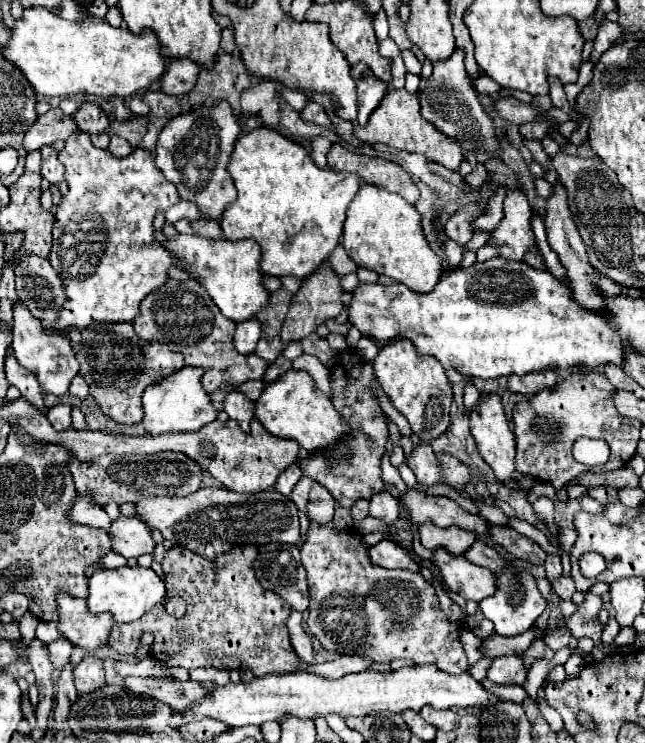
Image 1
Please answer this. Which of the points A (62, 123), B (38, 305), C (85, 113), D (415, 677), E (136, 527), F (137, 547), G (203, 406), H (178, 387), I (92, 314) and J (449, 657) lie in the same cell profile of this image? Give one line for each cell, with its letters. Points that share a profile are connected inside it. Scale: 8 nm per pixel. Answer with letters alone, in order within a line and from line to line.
A
B
C
D
E F
G H
I
J

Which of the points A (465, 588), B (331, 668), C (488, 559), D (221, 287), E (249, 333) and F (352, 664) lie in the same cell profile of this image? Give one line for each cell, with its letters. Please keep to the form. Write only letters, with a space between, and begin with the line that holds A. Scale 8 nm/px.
A
B F
C
D
E

